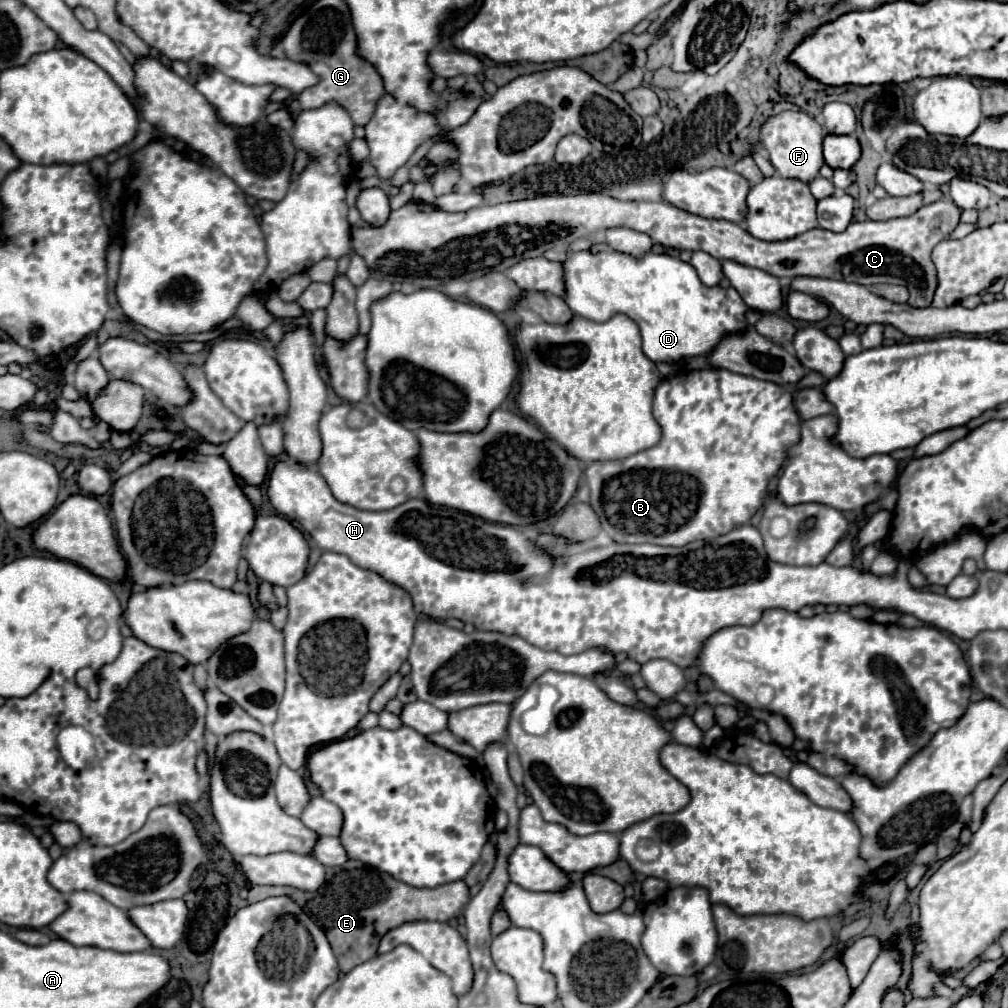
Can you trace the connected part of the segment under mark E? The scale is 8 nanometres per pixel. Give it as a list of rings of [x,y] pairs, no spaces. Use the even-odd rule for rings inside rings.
[[[347,860],[339,868],[329,868],[327,884],[315,894],[293,892],[293,888],[287,886],[251,886],[251,902],[281,894],[289,894],[325,930],[341,972],[349,972],[353,966],[373,958],[377,954],[379,940],[387,930],[415,920],[449,922],[451,918],[461,916],[471,898],[469,886],[463,880],[435,888],[415,888],[359,860]]]

